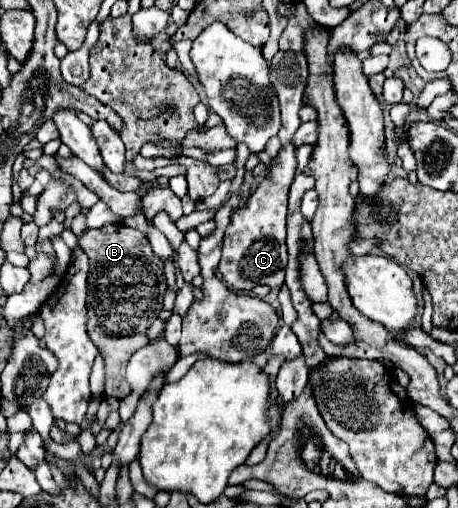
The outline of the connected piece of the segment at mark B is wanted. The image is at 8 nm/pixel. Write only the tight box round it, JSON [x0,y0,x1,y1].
[78,225,166,395]

